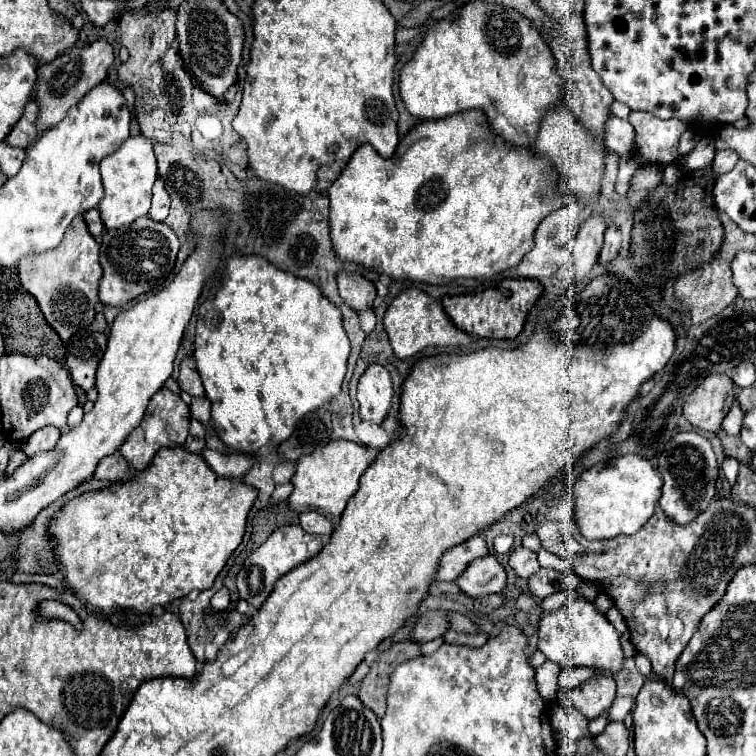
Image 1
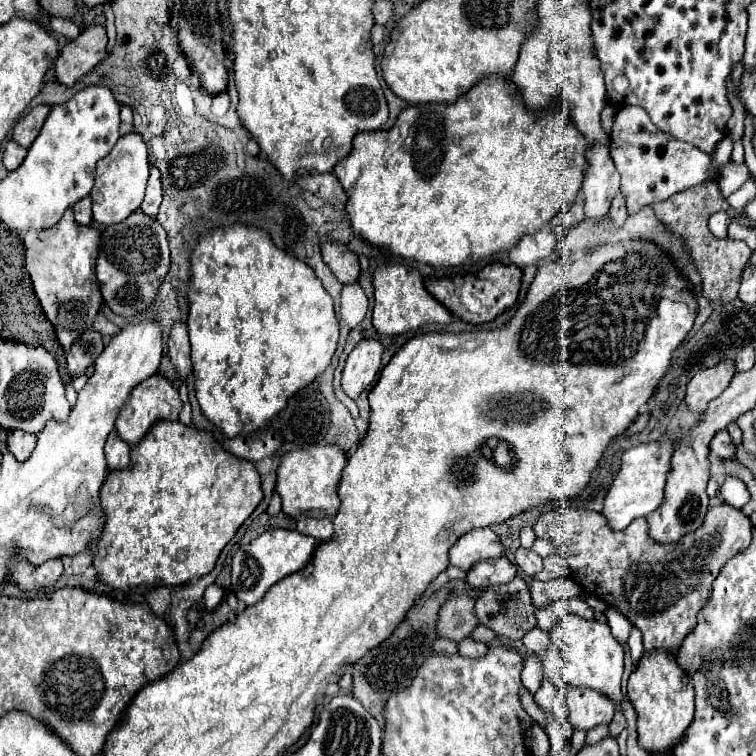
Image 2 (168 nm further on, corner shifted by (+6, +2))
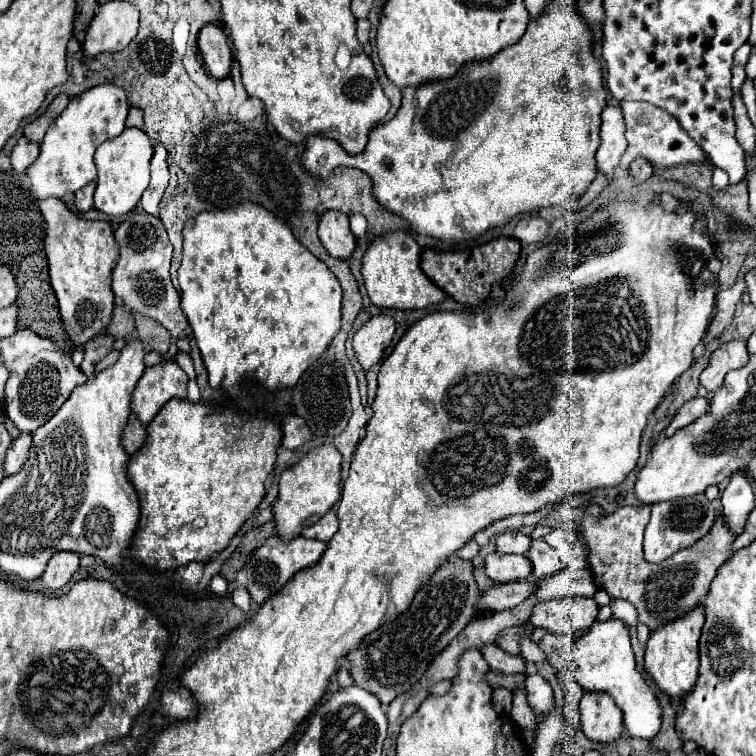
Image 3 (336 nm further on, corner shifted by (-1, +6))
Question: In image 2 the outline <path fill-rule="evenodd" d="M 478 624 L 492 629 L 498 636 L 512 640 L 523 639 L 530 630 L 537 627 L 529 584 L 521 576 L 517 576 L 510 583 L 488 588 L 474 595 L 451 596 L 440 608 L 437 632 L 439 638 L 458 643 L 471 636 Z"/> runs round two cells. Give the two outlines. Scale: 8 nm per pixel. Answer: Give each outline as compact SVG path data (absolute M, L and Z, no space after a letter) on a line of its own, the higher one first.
M521 576L505 585L498 585L476 593L475 613L479 624L492 629L493 633L508 639L523 639L537 627L534 606L531 602L529 584Z
M476 594L451 596L451 599L442 605L437 624L439 638L458 643L471 636L479 624L475 613L476 599Z

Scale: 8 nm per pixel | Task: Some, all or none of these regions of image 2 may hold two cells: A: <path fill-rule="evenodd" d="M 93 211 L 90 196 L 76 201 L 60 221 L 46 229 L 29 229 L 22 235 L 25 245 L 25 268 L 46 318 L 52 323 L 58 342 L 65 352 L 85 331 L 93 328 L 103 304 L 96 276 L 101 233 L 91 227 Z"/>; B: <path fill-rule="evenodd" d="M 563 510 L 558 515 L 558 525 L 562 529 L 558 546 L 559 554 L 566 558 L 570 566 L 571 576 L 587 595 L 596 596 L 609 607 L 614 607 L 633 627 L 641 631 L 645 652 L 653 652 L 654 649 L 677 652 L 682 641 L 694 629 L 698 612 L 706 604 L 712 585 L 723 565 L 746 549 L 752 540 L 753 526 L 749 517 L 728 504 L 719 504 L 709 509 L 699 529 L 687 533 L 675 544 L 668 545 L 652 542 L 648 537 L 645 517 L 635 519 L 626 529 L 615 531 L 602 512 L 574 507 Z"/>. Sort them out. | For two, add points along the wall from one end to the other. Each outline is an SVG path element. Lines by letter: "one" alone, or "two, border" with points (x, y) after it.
A: two, border (72, 208), (74, 219), (77, 222), (90, 225)
B: one

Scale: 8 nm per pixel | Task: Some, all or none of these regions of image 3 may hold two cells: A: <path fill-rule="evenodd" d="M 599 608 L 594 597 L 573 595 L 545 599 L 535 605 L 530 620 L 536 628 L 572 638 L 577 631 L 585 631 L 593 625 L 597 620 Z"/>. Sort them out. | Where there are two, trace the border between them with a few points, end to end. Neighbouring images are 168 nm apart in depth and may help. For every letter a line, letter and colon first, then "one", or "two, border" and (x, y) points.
A: one

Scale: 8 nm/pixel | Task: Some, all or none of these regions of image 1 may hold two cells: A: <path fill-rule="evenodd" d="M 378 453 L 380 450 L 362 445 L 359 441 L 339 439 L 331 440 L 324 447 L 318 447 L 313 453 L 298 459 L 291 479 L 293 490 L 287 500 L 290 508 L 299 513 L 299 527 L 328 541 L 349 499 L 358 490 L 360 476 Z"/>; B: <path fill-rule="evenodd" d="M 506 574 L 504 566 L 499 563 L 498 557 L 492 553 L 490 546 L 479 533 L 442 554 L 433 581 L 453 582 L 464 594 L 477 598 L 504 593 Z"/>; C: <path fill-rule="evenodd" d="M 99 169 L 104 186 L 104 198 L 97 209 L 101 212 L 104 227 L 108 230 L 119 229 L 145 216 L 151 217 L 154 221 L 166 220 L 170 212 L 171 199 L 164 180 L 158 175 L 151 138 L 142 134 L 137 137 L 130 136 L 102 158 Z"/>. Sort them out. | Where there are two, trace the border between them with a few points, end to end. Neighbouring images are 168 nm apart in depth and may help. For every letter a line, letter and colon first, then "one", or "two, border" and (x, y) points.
A: two, border (299, 514), (306, 509), (318, 509), (334, 525)
B: two, border (491, 553), (474, 558), (453, 582)
C: two, border (159, 178), (152, 186), (147, 215)

